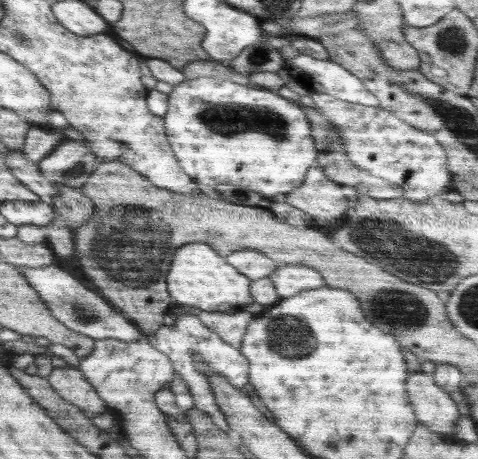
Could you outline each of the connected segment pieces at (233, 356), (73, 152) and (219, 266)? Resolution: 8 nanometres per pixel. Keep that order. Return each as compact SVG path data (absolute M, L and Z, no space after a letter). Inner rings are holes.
M182 316L180 320L175 320L172 326L159 327L154 335L147 337L153 348L156 348L171 360L176 375L180 376L188 385L195 407L207 412L214 424L217 424L223 431L227 431L229 426L226 417L215 401L210 381L204 373L200 373L200 369L196 369L195 362L200 359L202 363L206 363L206 366L212 372L216 372L216 376L222 376L228 384L241 390L244 384L249 383L248 368L250 368L250 364L247 359L240 354L238 349L227 344L224 340L220 340L220 336L204 326L196 316Z
M63 139L57 148L40 162L44 178L48 178L50 172L56 172L56 170L66 172L66 170L80 168L80 166L82 166L82 170L88 170L88 172L92 172L97 167L94 164L94 154L86 146L82 146L80 142L74 142L72 139Z
M195 242L178 247L173 254L165 282L167 283L167 291L176 304L195 307L205 312L234 313L236 310L244 310L249 304L253 304L253 298L249 291L251 280L228 264L225 257L220 256L206 243Z

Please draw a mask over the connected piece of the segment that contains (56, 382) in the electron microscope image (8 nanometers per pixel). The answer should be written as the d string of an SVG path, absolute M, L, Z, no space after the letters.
M75 365L72 368L54 367L47 380L64 400L81 408L91 419L108 411L107 404Z

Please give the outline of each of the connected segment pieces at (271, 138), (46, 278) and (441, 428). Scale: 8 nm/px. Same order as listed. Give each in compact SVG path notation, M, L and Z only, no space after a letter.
M202 77L184 79L180 84L173 86L172 92L167 95L168 101L168 114L164 116L164 122L166 122L166 134L168 134L168 142L174 150L174 156L180 160L180 166L182 170L194 178L198 184L202 186L216 186L216 184L224 184L224 182L230 182L230 184L236 184L236 186L244 186L252 192L258 192L262 196L278 196L278 194L286 194L296 186L300 186L304 182L304 174L306 170L316 162L316 148L314 148L314 142L310 138L310 124L306 120L306 113L300 110L300 106L290 100L280 98L278 94L270 92L270 90L258 90L258 86L245 86L238 83L233 83L231 80L222 80L221 78Z
M52 264L42 268L20 267L20 269L22 276L25 276L28 284L38 293L39 299L44 302L46 309L50 310L52 317L74 333L88 336L96 341L119 339L124 343L136 342L144 336L127 318L118 316L99 293L88 289L78 278L62 268Z
M410 374L406 390L418 423L425 424L436 434L454 436L453 430L459 417L457 404L435 383L433 376Z

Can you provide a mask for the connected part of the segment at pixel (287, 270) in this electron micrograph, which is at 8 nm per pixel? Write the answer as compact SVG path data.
M278 264L278 268L267 277L274 283L278 296L282 298L326 286L323 276L315 268L297 264Z

